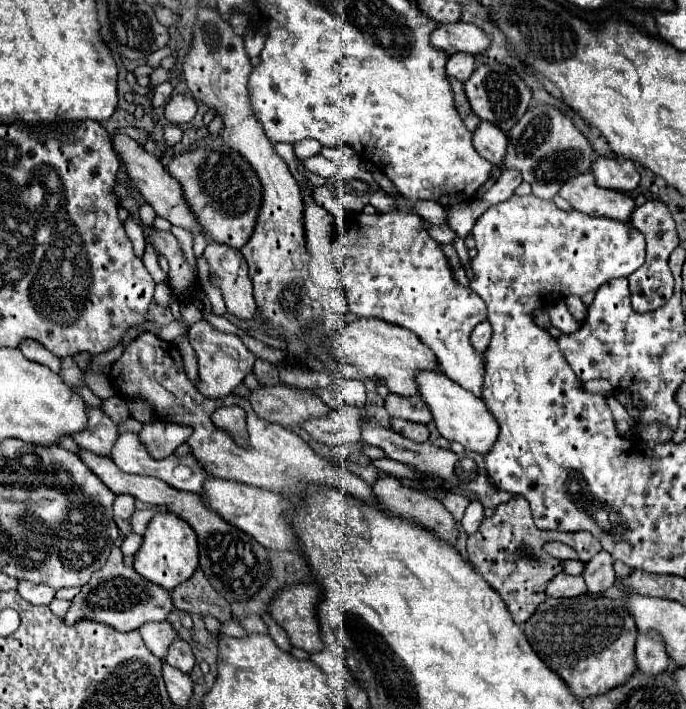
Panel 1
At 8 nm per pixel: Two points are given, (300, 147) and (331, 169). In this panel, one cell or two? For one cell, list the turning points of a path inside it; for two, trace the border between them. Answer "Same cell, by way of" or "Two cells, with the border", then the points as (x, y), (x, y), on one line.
Two cells, with the border (305, 161), (308, 158), (318, 156), (321, 153)

